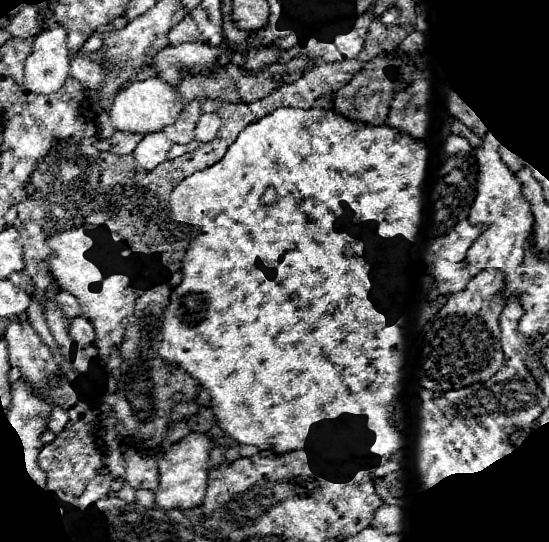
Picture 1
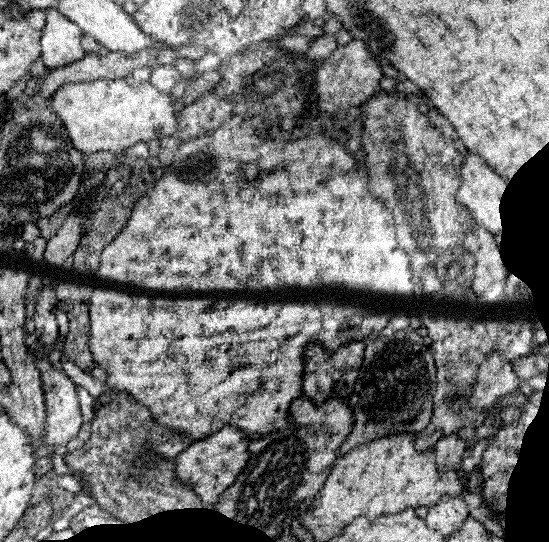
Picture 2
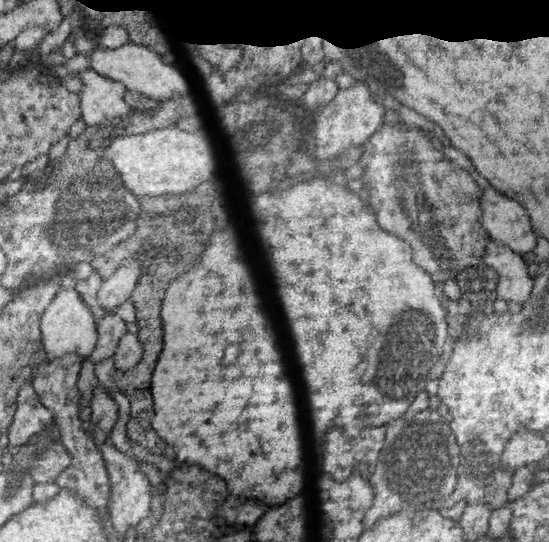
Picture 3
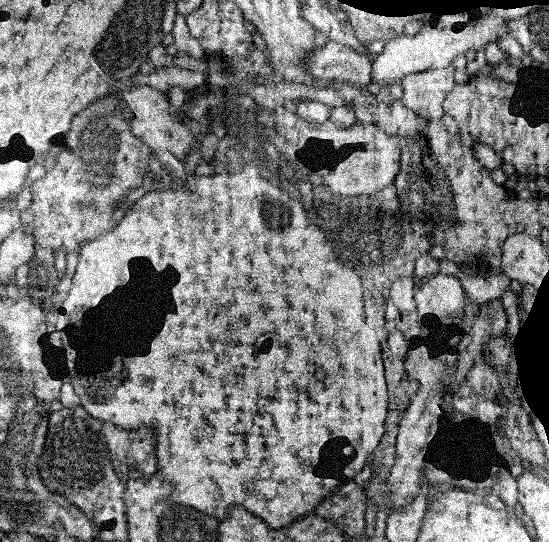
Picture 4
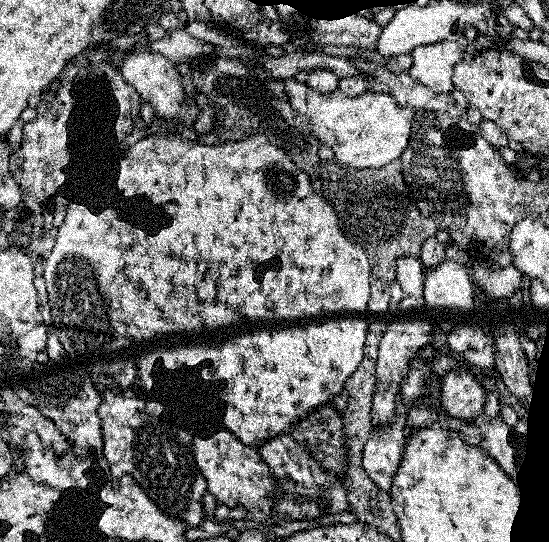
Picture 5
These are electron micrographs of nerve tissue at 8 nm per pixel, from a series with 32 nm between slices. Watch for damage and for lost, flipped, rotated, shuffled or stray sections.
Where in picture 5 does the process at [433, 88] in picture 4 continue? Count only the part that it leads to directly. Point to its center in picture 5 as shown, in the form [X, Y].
[433, 66]

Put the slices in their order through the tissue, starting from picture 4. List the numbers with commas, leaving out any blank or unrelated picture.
4, 5, 1, 3, 2

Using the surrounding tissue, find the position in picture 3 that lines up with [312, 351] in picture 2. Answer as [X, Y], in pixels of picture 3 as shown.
[331, 434]

